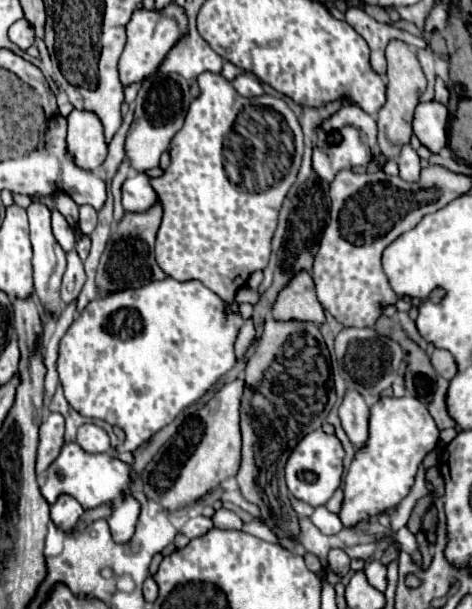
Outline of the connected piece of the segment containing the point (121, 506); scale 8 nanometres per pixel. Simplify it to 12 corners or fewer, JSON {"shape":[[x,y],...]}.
{"shape":[[65,443],[47,467],[49,505],[71,495],[83,509],[111,503],[109,527],[125,543],[139,503],[129,465]]}

